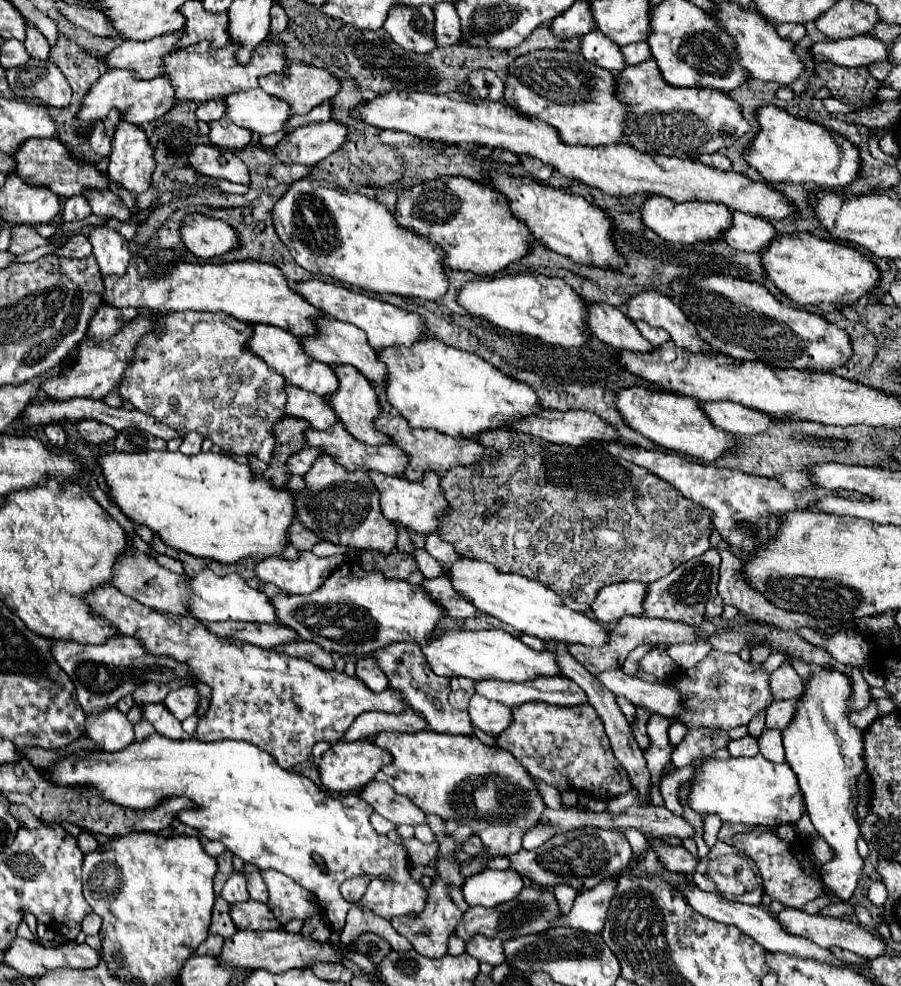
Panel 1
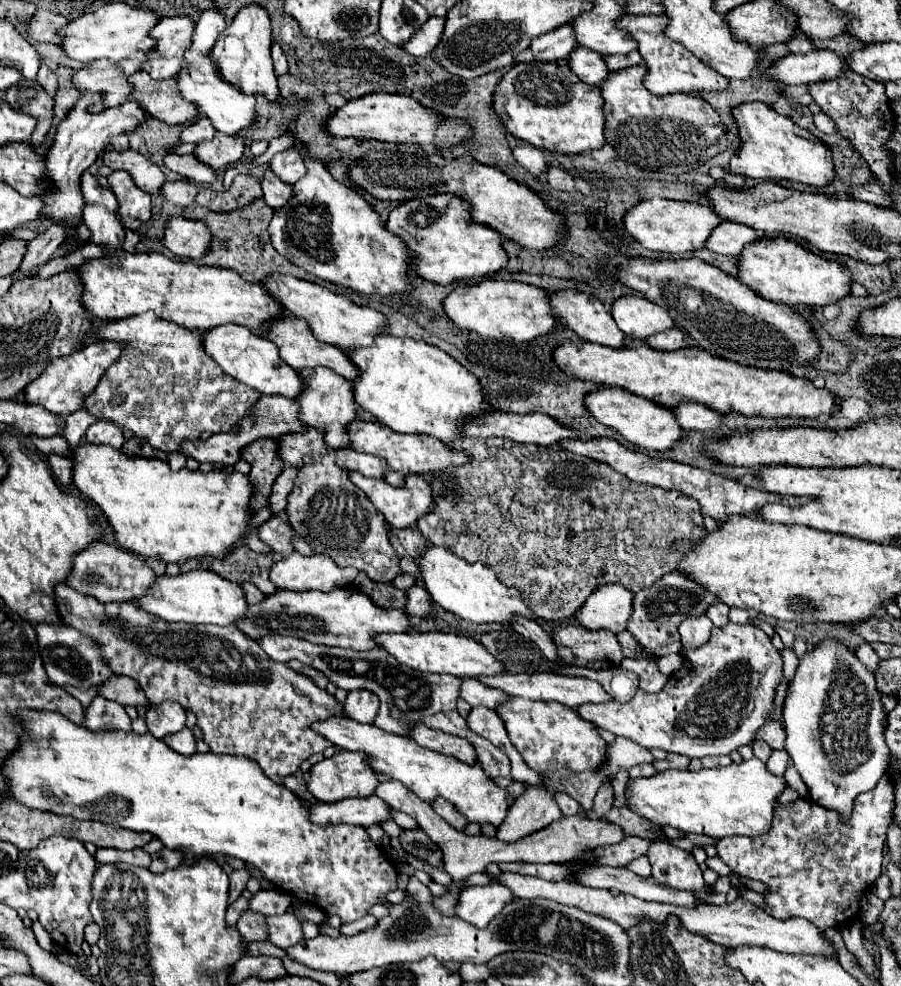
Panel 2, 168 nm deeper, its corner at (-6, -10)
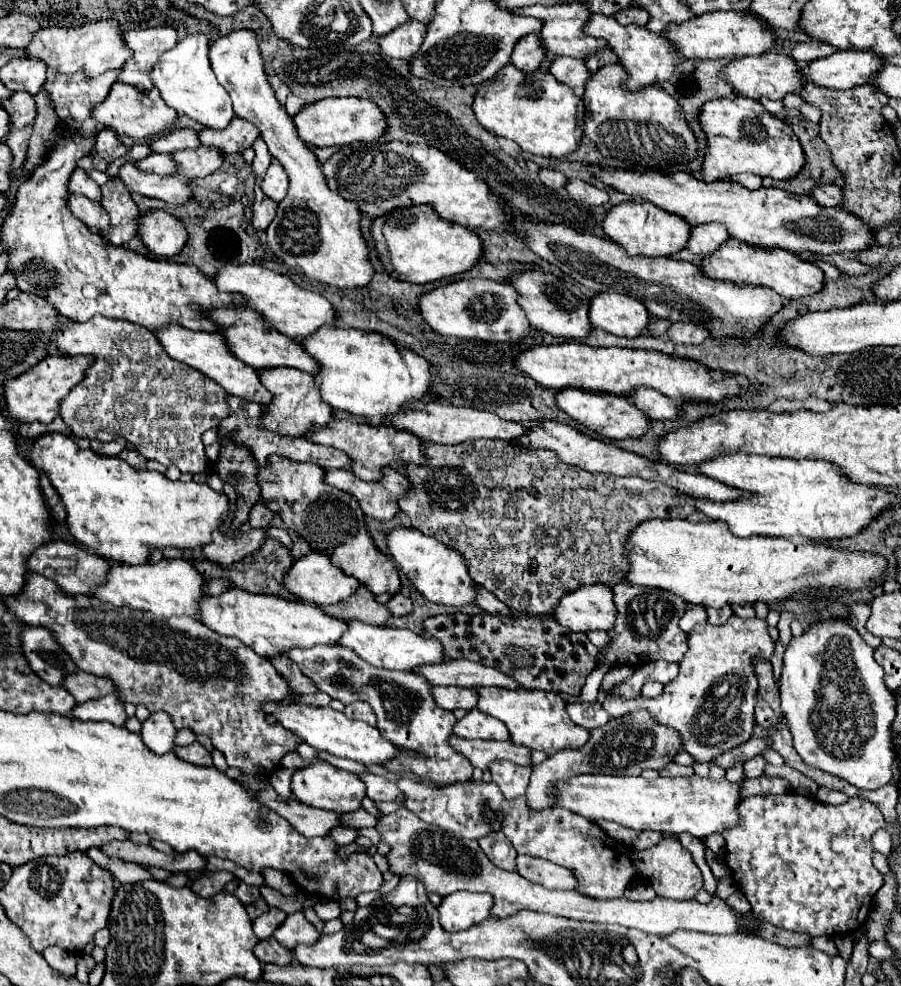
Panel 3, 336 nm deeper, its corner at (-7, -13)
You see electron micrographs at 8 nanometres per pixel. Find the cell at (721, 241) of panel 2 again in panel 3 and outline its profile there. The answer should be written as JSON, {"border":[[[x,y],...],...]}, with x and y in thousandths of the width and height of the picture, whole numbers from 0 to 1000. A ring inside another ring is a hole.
{"border":[[[779,227],[768,231],[768,239],[764,243],[764,254],[775,260],[792,258],[806,243],[810,241],[804,227]]]}

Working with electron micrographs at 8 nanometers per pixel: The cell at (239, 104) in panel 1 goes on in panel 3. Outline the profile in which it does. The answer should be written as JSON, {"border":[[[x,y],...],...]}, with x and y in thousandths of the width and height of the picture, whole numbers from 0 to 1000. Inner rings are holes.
{"border":[[[215,32],[202,39],[191,51],[178,57],[178,63],[169,71],[169,83],[178,91],[182,103],[193,110],[198,116],[206,116],[209,120],[226,126],[226,130],[246,132],[262,118],[257,112],[257,101],[249,87],[240,81],[233,67],[233,39],[226,32]]]}

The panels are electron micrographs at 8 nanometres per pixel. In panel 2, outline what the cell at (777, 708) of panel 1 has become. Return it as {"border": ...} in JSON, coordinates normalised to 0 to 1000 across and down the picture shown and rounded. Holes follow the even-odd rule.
{"border":[[[849,733],[845,739],[842,739],[842,745],[838,747],[842,752],[849,752],[856,760],[869,760],[871,758],[871,741],[869,741],[869,735],[867,733]]]}

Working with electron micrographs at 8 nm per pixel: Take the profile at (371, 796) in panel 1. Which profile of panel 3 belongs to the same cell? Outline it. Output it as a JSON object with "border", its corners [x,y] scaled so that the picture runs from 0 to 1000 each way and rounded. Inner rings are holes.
{"border":[[[295,797],[291,803],[284,805],[284,809],[297,817],[300,822],[309,824],[313,830],[317,830],[335,848],[362,848],[366,842],[375,840],[380,836],[380,826],[371,822],[357,822],[342,815],[335,815],[326,809],[315,811],[304,803],[302,797]]]}

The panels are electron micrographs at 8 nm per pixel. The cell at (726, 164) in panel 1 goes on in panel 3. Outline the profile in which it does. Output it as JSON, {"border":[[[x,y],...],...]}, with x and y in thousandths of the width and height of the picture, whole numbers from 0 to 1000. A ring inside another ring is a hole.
{"border":[[[826,174],[826,176],[817,176],[817,178],[812,178],[812,181],[808,181],[810,185],[817,185],[817,187],[824,187],[824,189],[828,189],[828,191],[841,191],[841,189],[846,189],[846,181],[844,178],[839,178],[839,176],[830,176],[830,174]]]}

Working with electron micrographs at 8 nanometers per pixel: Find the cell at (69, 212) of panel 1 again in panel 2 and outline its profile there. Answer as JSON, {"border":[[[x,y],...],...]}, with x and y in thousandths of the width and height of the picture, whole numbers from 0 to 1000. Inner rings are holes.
{"border":[[[57,228],[52,234],[43,236],[39,242],[30,244],[30,255],[28,255],[28,261],[19,275],[23,279],[32,279],[39,271],[50,269],[65,253],[65,246],[70,244],[72,236],[74,234],[68,234],[68,228]]]}

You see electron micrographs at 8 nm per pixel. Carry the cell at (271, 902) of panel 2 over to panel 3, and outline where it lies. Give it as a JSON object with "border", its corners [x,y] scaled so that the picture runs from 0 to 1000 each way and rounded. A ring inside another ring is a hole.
{"border":[[[300,921],[297,925],[293,925],[291,929],[286,929],[280,939],[282,939],[282,947],[293,953],[297,949],[302,949],[302,945],[317,933],[317,925],[311,921]]]}

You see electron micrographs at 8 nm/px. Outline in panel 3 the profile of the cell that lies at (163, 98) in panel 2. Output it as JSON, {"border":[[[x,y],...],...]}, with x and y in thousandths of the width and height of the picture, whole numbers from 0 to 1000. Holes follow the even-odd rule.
{"border":[[[129,83],[120,95],[120,99],[111,105],[111,108],[104,108],[102,112],[102,118],[109,122],[109,126],[131,134],[133,138],[140,136],[140,138],[147,138],[147,140],[166,140],[166,138],[173,138],[173,136],[182,136],[191,130],[191,126],[195,124],[198,116],[195,112],[189,112],[189,108],[182,108],[182,101],[178,99],[178,93],[173,89],[169,91],[162,91],[162,93],[155,93],[151,87],[142,87],[138,83]]]}

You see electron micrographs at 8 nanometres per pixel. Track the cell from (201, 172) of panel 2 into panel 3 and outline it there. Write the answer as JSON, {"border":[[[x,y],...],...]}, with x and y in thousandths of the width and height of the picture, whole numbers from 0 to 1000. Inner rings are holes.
{"border":[[[169,154],[164,160],[155,162],[153,168],[155,168],[155,172],[171,174],[171,176],[175,176],[175,178],[195,176],[195,164],[193,164],[193,160],[189,160],[186,156],[173,156],[173,154]]]}

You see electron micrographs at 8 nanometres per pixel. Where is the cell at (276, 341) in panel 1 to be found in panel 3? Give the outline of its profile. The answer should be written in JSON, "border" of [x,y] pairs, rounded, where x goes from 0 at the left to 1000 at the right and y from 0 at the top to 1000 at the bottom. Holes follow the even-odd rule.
{"border":[[[186,331],[182,335],[175,335],[173,341],[182,351],[182,355],[189,359],[189,363],[195,363],[200,367],[206,367],[209,371],[215,371],[218,375],[222,375],[224,379],[242,387],[253,400],[277,406],[277,408],[286,408],[286,410],[295,410],[302,406],[302,400],[297,400],[297,396],[293,396],[289,387],[286,375],[262,363],[262,359],[255,355],[246,337],[215,337],[202,331],[193,331],[193,333]]]}

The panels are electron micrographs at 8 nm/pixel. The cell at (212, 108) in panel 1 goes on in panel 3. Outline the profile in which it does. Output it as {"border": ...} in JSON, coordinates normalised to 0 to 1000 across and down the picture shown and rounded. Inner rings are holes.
{"border":[[[202,130],[202,132],[191,132],[180,140],[173,140],[166,144],[169,154],[184,154],[191,156],[195,152],[204,152],[204,150],[220,150],[222,148],[222,140],[218,132],[211,130]]]}

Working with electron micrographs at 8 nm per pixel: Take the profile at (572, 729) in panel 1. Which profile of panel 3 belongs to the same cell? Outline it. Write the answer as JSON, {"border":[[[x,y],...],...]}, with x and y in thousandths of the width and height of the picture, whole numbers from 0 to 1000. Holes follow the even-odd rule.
{"border":[[[533,698],[531,702],[531,718],[557,730],[566,742],[570,755],[579,755],[586,761],[602,761],[608,767],[617,765],[619,761],[633,759],[644,761],[648,753],[653,753],[655,742],[642,734],[637,734],[628,722],[628,712],[622,708],[619,702],[606,700],[555,700],[555,698]]]}

